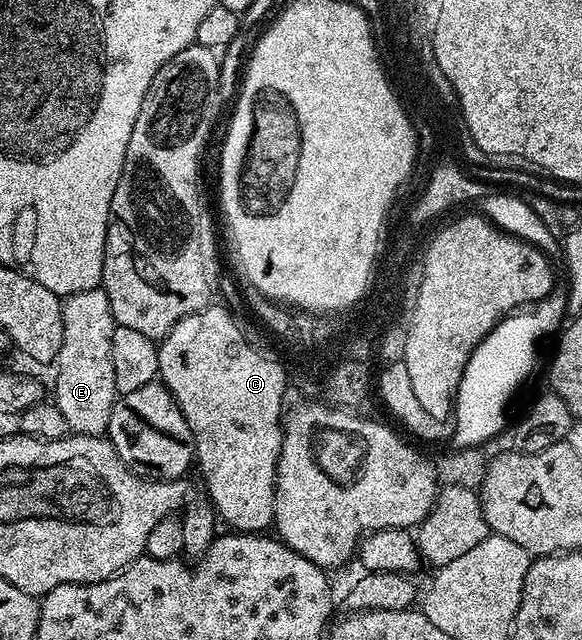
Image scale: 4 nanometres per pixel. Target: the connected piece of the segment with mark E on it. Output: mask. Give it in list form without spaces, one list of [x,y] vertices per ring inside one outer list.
[[[102,286],[74,292],[63,300],[61,350],[53,361],[54,367],[59,367],[53,403],[61,410],[68,429],[80,436],[103,436],[109,426],[109,414],[117,399],[111,353],[116,327],[107,291]]]

